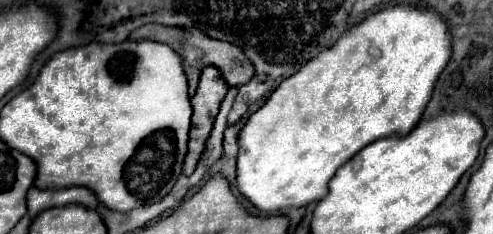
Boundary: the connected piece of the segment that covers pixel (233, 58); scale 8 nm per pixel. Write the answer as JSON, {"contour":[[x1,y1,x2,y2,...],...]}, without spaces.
{"contour":[[148,24,148,26,140,26,140,30,134,30,128,36,128,40,154,40,154,42,164,42,176,54,180,54,182,66,184,66,184,72,186,72,186,78,188,78,188,96,194,94,196,84,198,84,198,78,200,78,200,72,206,66,216,66,222,72,226,84,230,84,230,86,244,84,254,74,252,62,248,62,248,58,244,58,244,52,240,48,236,48,236,46,232,46,228,42,222,42,222,40,214,40,214,38,206,36,204,32,200,32,198,28,170,28,170,26]]}

